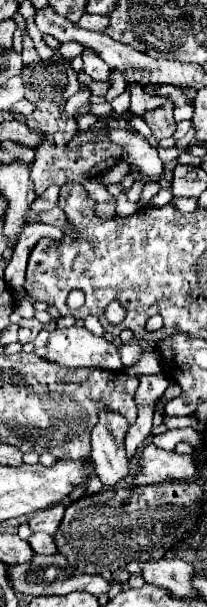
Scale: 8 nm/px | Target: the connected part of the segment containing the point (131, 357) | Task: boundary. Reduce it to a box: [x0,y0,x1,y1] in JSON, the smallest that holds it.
[120,343,156,367]

